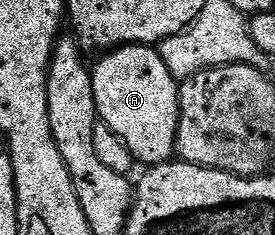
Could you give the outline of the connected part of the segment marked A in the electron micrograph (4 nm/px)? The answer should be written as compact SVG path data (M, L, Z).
M122 46L115 50L109 50L103 55L104 58L97 66L91 67L92 83L94 84L94 100L96 101L96 113L99 121L105 122L114 132L118 132L118 136L122 136L122 140L126 144L126 148L130 148L133 159L137 163L144 162L145 167L157 166L159 162L169 161L176 154L176 129L178 128L178 120L180 119L180 87L177 79L173 78L170 68L166 68L166 64L162 64L162 56L159 49L152 46Z

